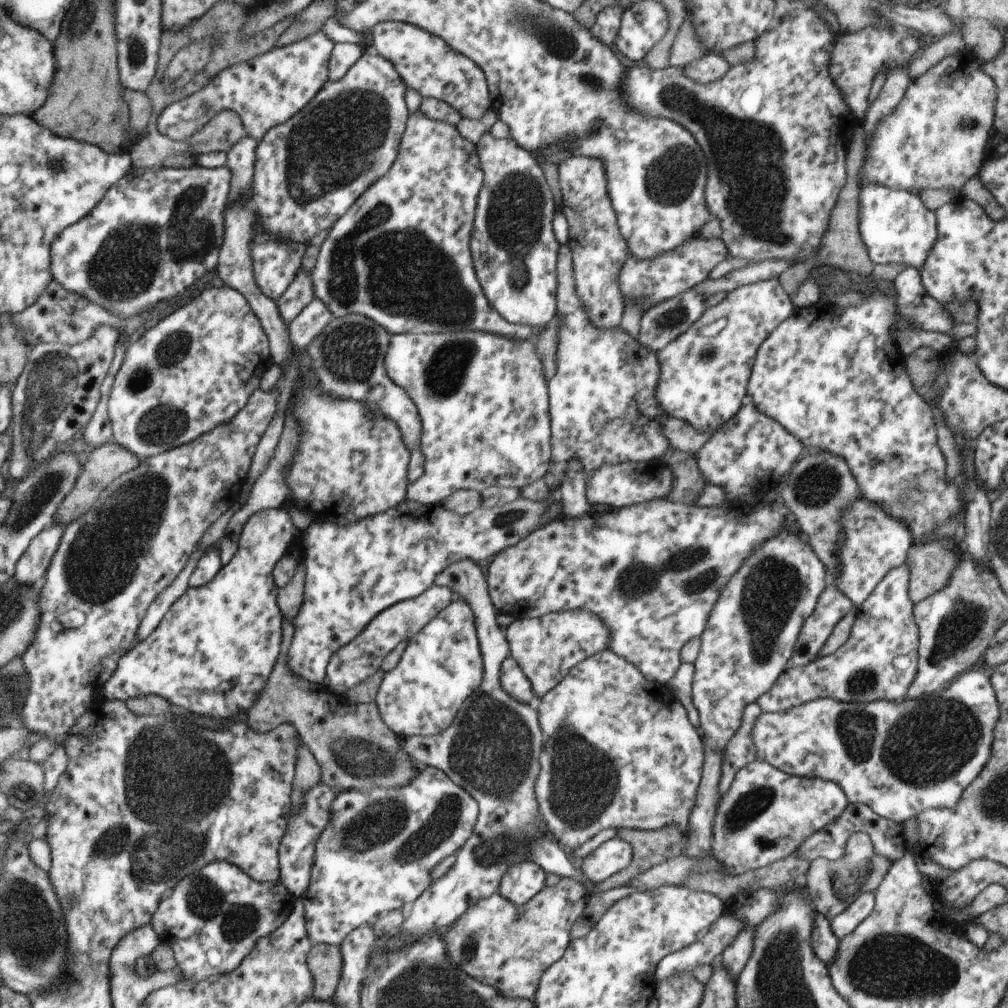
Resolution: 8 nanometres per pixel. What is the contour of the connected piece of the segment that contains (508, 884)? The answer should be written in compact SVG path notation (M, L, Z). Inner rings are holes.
M530 860L520 861L509 866L499 884L499 893L520 906L536 896L545 886L545 870Z

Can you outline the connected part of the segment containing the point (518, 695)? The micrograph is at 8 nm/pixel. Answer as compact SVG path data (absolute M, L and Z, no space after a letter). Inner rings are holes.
M512 656L502 660L499 679L502 688L519 703L534 706L539 701L533 691L530 679L522 672L522 669Z

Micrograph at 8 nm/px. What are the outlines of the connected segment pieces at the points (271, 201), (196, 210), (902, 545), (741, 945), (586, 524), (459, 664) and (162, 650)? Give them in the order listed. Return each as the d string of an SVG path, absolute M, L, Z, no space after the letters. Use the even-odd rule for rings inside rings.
M364 51L363 55L349 68L349 71L340 79L335 81L326 81L325 85L318 91L318 94L310 100L310 102L299 110L290 120L282 124L272 127L270 131L264 135L262 140L257 141L255 148L255 163L253 170L253 185L252 185L252 205L259 216L260 226L262 230L272 233L277 239L282 242L289 243L304 243L309 244L311 238L320 232L326 230L338 220L347 210L360 198L360 195L367 190L371 184L374 184L381 176L384 176L394 160L396 160L401 138L404 134L408 116L406 101L407 84L398 74L396 67L386 60L382 55L375 51Z
M194 165L188 168L184 167L164 167L160 166L131 167L131 170L107 192L102 202L94 208L90 215L80 219L78 223L71 224L51 246L51 276L56 282L59 282L65 289L86 297L92 304L100 305L111 315L121 319L129 319L133 316L144 315L151 309L156 308L158 303L166 303L176 299L192 288L198 281L216 272L219 264L219 252L222 250L224 242L224 210L227 208L227 202L230 200L231 190L231 171L227 166L224 167L203 167Z
M861 494L843 510L839 523L843 525L843 543L839 548L840 570L831 584L858 608L888 572L906 562L908 551L914 544L913 534L905 520L895 519L878 503L870 503Z
M754 928L742 929L739 935L736 935L735 939L722 951L720 962L735 979L752 954L754 935Z
M654 499L639 505L630 505L621 509L612 510L606 514L592 512L581 519L570 519L569 517L558 516L548 522L542 528L532 531L522 539L516 546L508 547L500 551L488 568L487 583L489 595L498 613L506 613L516 619L524 617L539 617L548 613L581 610L596 613L611 633L607 648L614 654L625 658L633 664L649 681L654 681L666 686L669 680L676 674L681 662L682 647L693 638L699 637L706 628L709 612L714 608L720 593L728 584L729 579L736 574L742 563L762 543L772 539L777 533L792 533L799 525L792 516L792 511L781 501L769 505L764 500L756 504L744 505L725 502L715 507L698 507L687 505L666 499Z
M459 600L408 641L398 664L385 673L374 701L397 736L436 736L452 724L462 703L482 684L483 674L474 615L470 605Z
M285 506L253 514L243 526L236 554L230 559L230 562L226 566L223 566L222 570L216 574L210 583L206 583L203 587L198 588L190 586L186 594L172 606L170 611L166 612L164 618L160 620L158 626L154 629L154 632L150 636L147 636L146 639L137 641L135 646L120 658L118 668L111 675L111 678L108 679L108 682L104 683L101 697L124 703L128 699L134 699L140 695L158 695L165 698L172 705L172 708L174 706L182 706L182 708L186 708L186 710L190 710L194 714L214 716L214 718L220 718L220 720L228 720L232 716L238 716L238 712L242 712L242 710L250 711L250 708L255 706L259 700L259 696L264 692L264 688L266 688L266 684L270 680L273 666L276 664L281 651L281 624L284 616L277 603L278 587L273 579L273 570L278 560L287 552L290 542L299 535L299 532L298 528L294 526L290 513L285 509Z

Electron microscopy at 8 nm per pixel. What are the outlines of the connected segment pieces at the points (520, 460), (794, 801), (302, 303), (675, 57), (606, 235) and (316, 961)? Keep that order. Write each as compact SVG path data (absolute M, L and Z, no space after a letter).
M460 331L445 333L410 333L391 335L385 356L385 367L388 376L400 385L417 406L422 425L421 452L425 456L424 474L415 482L408 484L407 498L421 505L441 503L453 492L460 489L482 492L490 487L514 487L521 489L545 478L545 472L551 463L551 424L549 417L549 390L543 375L543 364L540 362L535 344L532 341L512 341L492 333L480 331Z
M758 758L743 766L719 800L714 817L711 854L729 875L786 858L815 832L834 822L849 805L840 785L820 777L797 777Z
M298 271L292 284L275 300L279 316L288 324L314 297L311 275Z
M688 11L683 25L672 43L668 64L675 67L685 67L693 60L699 59L706 52L700 52L698 46L701 46L701 42L695 33Z
M572 155L558 166L561 194L558 210L567 218L567 245L573 256L577 295L583 302L589 321L604 330L621 324L625 300L619 287L618 275L629 257L627 242L620 234L617 216L607 191L607 174L603 160Z
M314 943L309 950L307 962L313 972L313 998L332 999L343 967L339 947Z

